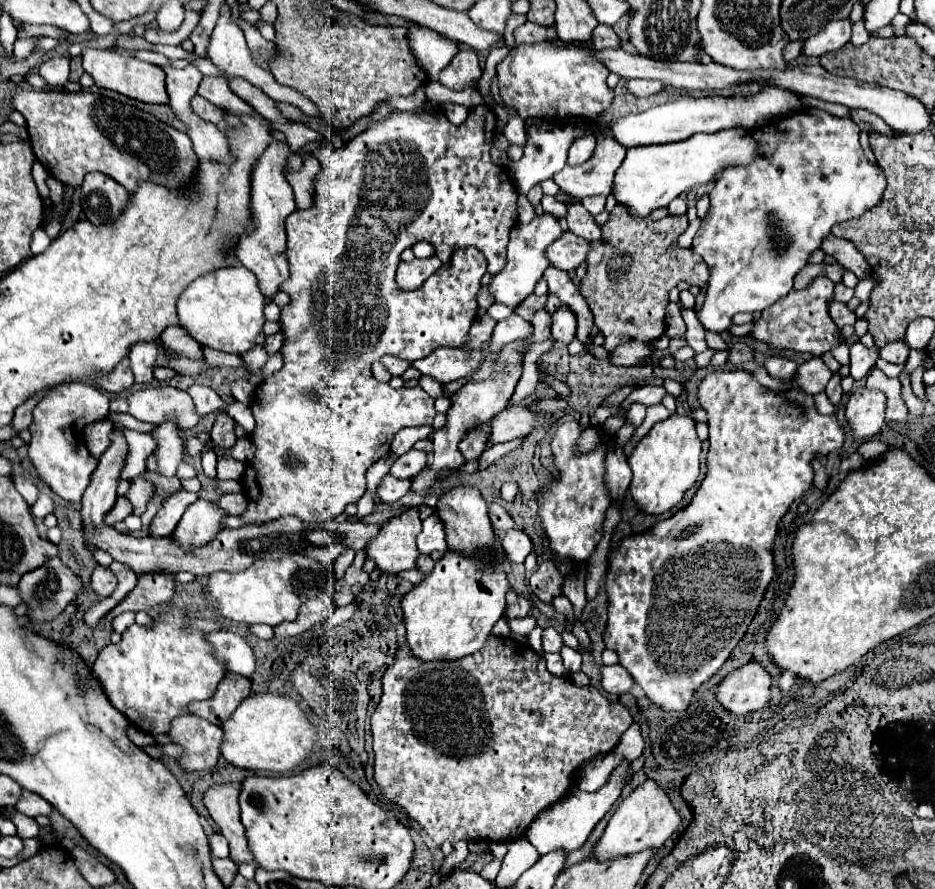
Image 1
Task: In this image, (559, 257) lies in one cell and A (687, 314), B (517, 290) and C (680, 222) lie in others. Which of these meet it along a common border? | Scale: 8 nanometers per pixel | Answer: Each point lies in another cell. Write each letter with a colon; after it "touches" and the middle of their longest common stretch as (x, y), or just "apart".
A: apart
B: touches (549, 245)
C: touches (586, 252)

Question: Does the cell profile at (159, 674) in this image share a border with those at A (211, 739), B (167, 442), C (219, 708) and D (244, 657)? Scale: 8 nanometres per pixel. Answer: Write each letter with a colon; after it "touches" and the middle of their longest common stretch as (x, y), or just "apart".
A: touches (174, 718)
B: apart
C: touches (209, 697)
D: touches (213, 653)

